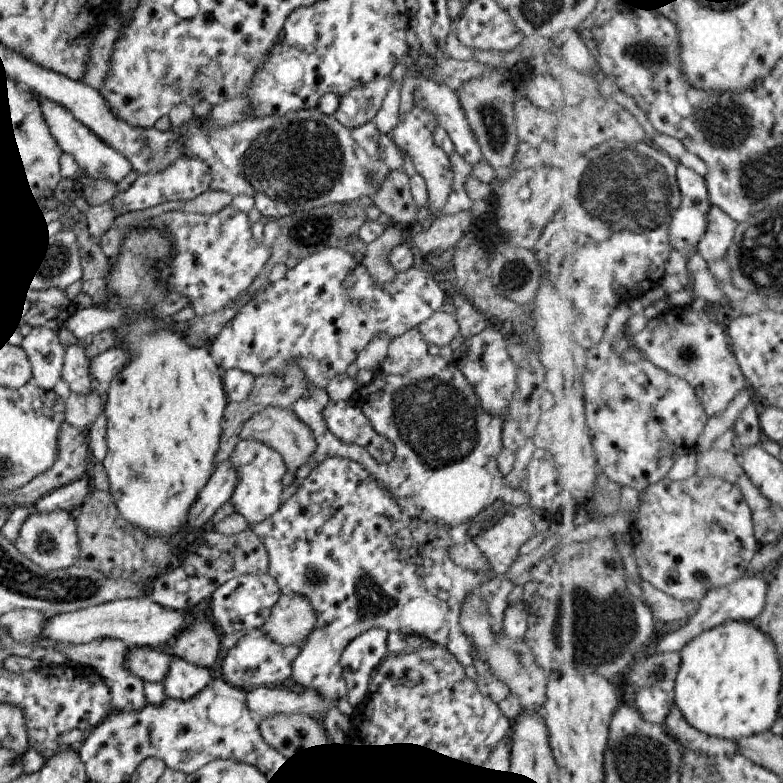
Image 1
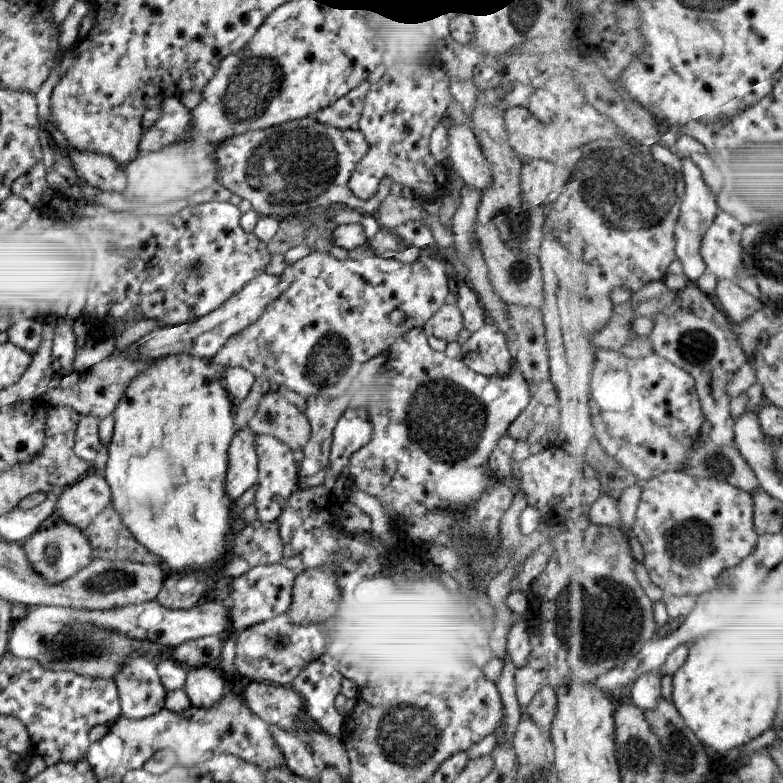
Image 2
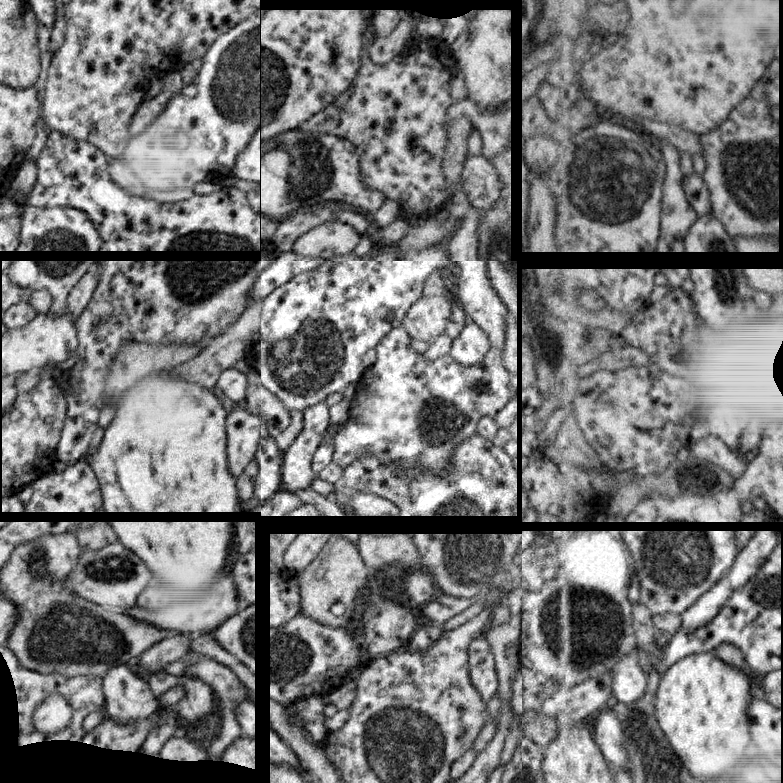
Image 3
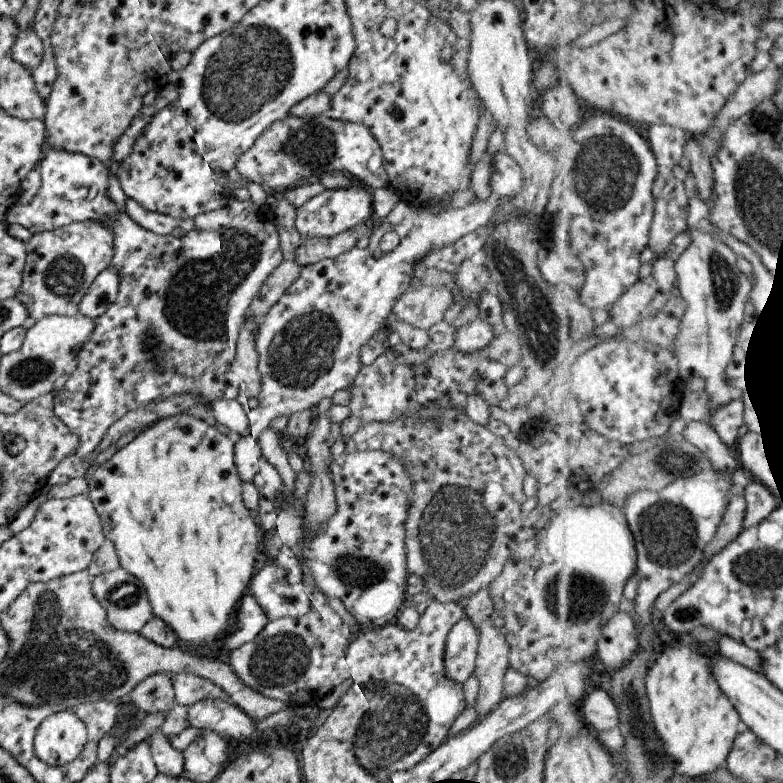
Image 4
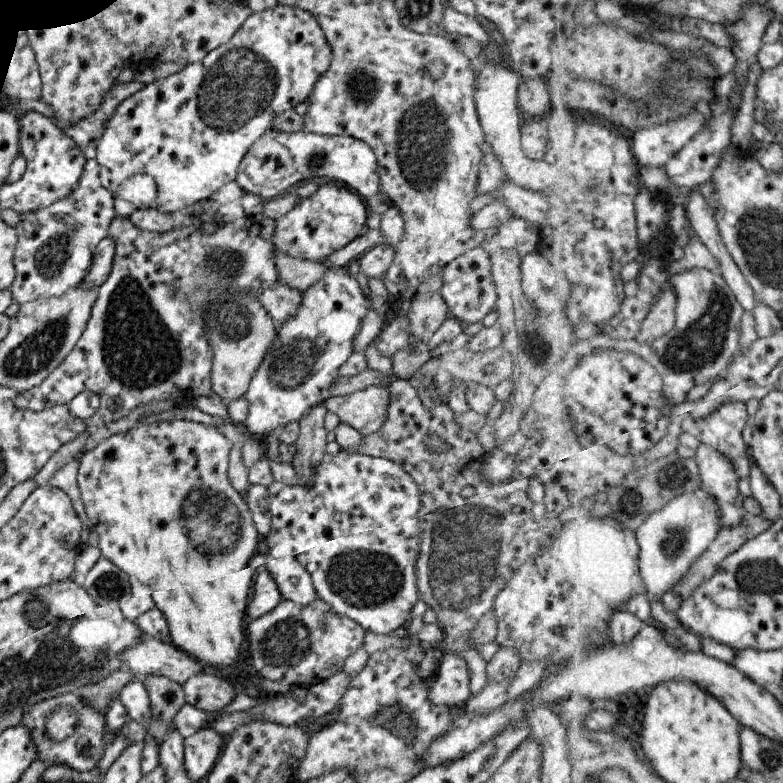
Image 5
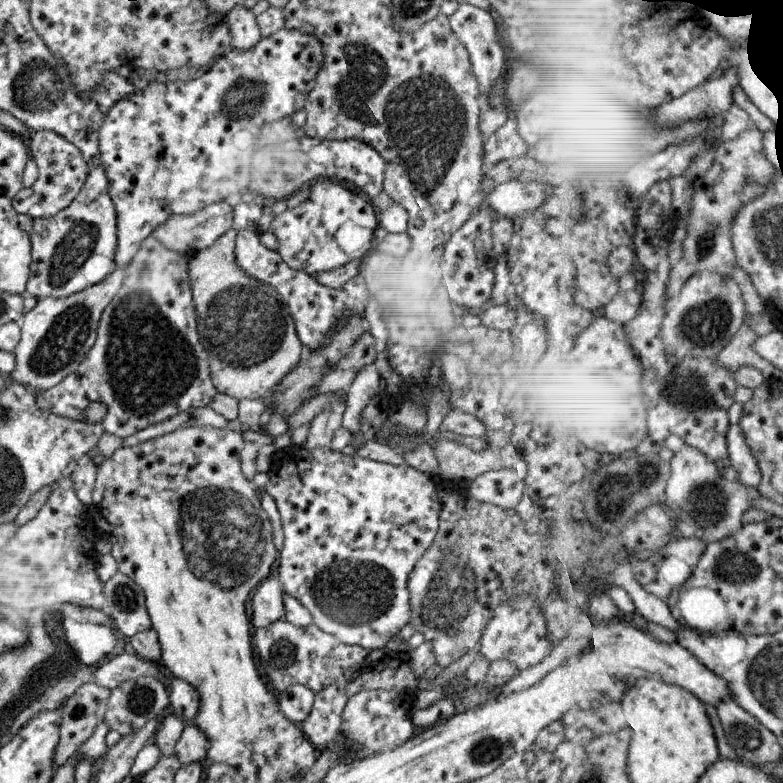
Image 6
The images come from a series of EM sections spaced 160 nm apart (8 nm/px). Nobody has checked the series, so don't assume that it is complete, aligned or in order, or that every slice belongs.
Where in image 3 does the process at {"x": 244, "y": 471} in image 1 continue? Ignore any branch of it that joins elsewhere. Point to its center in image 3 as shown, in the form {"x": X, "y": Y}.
{"x": 266, "y": 459}

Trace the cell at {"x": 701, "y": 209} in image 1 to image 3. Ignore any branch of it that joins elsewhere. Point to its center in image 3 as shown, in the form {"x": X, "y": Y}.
{"x": 678, "y": 215}

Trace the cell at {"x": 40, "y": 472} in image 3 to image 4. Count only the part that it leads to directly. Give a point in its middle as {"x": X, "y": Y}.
{"x": 15, "y": 454}

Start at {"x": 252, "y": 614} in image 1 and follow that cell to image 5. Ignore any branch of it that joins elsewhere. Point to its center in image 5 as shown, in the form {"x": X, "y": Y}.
{"x": 293, "y": 581}

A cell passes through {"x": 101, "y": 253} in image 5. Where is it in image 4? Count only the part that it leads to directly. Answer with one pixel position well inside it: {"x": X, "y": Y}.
{"x": 101, "y": 295}

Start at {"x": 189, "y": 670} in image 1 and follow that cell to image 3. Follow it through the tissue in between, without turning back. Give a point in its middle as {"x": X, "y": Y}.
{"x": 197, "y": 702}

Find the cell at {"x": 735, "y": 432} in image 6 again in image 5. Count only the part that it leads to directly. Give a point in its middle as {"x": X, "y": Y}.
{"x": 764, "y": 491}

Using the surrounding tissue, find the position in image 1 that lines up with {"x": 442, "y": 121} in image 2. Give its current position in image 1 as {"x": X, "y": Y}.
{"x": 450, "y": 117}

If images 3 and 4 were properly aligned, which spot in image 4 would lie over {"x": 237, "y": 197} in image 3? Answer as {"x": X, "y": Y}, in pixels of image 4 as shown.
{"x": 235, "y": 195}

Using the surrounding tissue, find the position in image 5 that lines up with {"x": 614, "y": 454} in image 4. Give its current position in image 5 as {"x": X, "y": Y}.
{"x": 627, "y": 464}

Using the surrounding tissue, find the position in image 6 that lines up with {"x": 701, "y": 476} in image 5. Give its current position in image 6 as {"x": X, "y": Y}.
{"x": 686, "y": 467}

